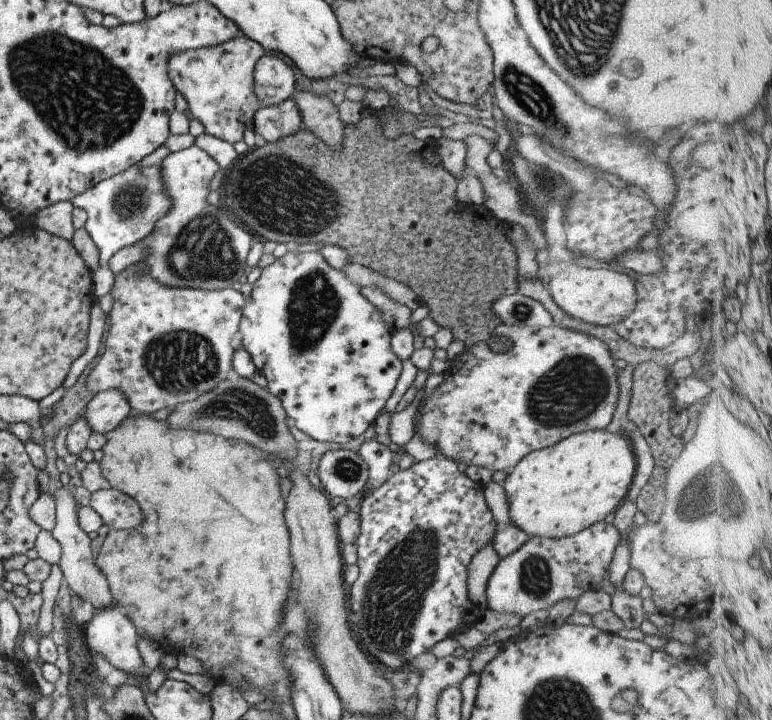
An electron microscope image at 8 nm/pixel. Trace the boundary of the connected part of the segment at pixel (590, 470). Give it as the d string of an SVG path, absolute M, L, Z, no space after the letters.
M606 430L573 434L554 446L530 451L502 482L512 525L529 537L564 538L600 522L627 498L636 458L627 435Z

